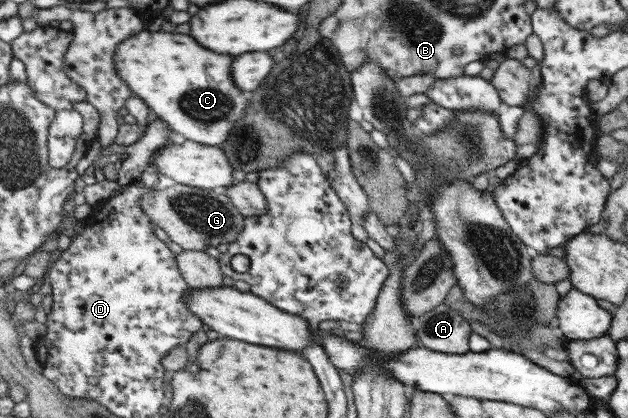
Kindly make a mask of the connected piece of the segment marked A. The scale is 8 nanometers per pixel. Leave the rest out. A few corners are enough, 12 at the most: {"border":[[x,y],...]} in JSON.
{"border":[[450,304],[421,315],[419,341],[465,354],[472,327]]}

